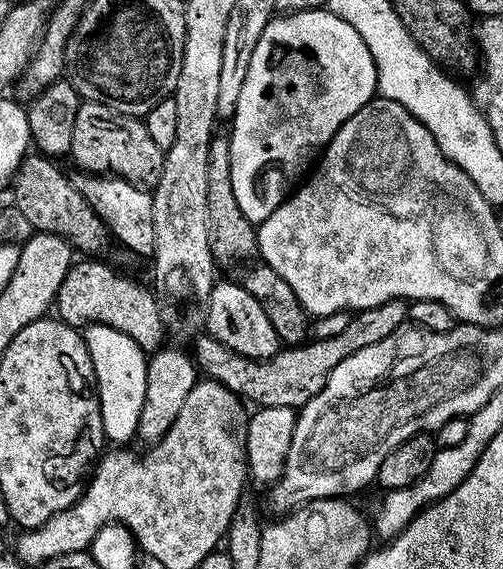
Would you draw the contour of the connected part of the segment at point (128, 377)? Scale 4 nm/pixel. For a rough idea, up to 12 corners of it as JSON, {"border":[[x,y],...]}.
{"border":[[86,328],[103,434],[137,435],[148,356],[125,333]]}

